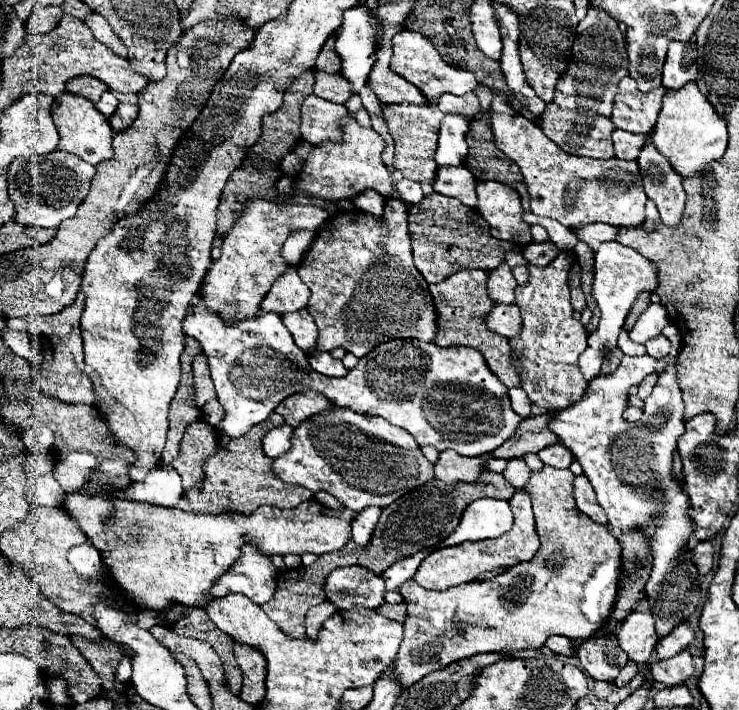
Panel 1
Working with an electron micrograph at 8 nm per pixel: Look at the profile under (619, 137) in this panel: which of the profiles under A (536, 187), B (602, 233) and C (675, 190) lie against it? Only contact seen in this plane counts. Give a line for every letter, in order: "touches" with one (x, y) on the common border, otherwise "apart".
A: touches (625, 159)
B: apart
C: touches (642, 148)

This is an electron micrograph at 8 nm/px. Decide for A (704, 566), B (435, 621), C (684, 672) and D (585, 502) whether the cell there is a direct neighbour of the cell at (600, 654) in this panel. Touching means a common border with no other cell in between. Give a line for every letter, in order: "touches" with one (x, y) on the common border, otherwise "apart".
A: apart
B: touches (587, 638)
C: apart
D: apart

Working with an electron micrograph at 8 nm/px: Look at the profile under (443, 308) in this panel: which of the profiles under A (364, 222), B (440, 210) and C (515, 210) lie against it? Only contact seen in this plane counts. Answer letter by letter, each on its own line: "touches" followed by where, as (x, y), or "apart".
A: touches (435, 311)
B: touches (457, 272)
C: apart

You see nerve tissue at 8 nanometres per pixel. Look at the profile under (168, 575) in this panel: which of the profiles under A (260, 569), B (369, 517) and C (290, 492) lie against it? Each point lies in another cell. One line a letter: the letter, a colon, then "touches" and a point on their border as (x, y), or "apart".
A: touches (233, 562)
B: touches (351, 526)
C: touches (243, 512)

